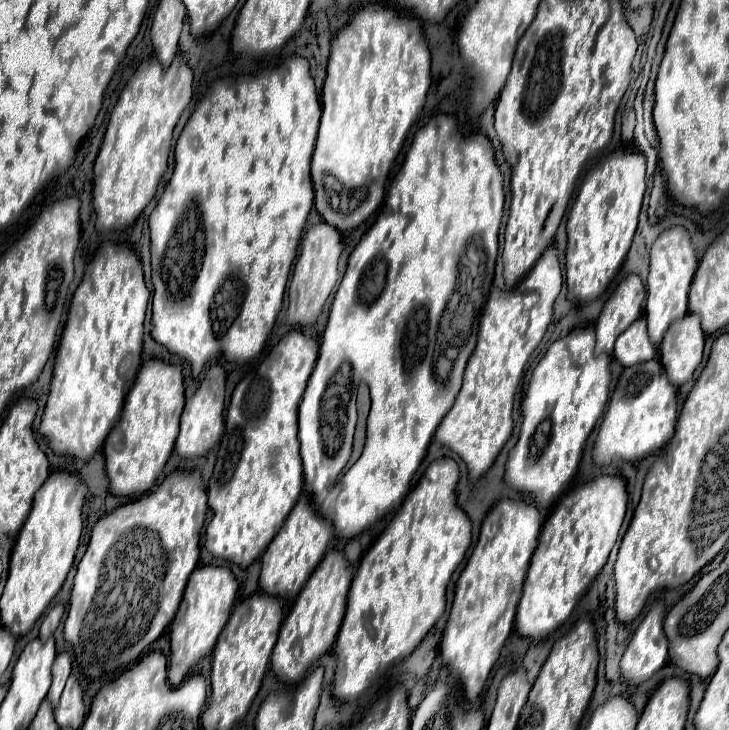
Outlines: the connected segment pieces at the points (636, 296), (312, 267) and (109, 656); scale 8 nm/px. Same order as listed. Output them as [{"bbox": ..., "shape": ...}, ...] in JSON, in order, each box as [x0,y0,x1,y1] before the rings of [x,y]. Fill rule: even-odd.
[{"bbox":[596,275,646,355],"shape":[[[628,275],[606,301],[596,321],[596,349],[598,353],[612,355],[614,343],[626,327],[640,317],[642,301],[646,297],[644,285],[638,275]]]},{"bbox":[288,221,342,325],"shape":[[[320,221],[318,225],[310,227],[302,239],[300,245],[300,257],[294,267],[294,275],[288,287],[288,323],[290,325],[314,325],[318,315],[324,309],[324,303],[328,295],[332,293],[336,281],[338,281],[338,257],[342,253],[340,245],[340,233],[332,225]]]},{"bbox":[64,471,208,677],"shape":[[[174,471],[156,491],[126,503],[104,515],[92,529],[88,549],[78,563],[74,587],[70,593],[70,611],[64,623],[64,639],[74,645],[76,661],[88,677],[100,677],[116,669],[132,667],[144,649],[152,645],[172,623],[190,573],[200,555],[200,531],[208,511],[208,493],[200,473]]]}]

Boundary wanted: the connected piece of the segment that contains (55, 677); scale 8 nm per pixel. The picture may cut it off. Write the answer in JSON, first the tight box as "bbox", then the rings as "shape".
{"bbox":[48,653,72,707],"shape":[[[60,653],[54,661],[54,669],[52,669],[52,687],[48,693],[48,701],[52,703],[52,707],[56,707],[60,703],[60,695],[64,691],[66,679],[70,677],[72,671],[72,659],[68,653]]]}

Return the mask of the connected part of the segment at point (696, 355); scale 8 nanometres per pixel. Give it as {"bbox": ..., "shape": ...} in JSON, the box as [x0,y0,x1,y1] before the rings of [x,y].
{"bbox":[660,313,704,387],"shape":[[[688,313],[682,321],[674,321],[666,331],[660,347],[662,365],[670,381],[680,387],[694,377],[696,367],[704,353],[704,333],[700,329],[700,317]]]}

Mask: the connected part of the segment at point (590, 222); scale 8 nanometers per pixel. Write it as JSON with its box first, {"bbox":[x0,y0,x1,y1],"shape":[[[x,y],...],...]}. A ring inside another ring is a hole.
{"bbox":[566,149,646,303],"shape":[[[630,149],[612,153],[584,177],[566,223],[566,283],[570,301],[590,303],[606,291],[632,245],[644,191],[646,159],[642,153]]]}

